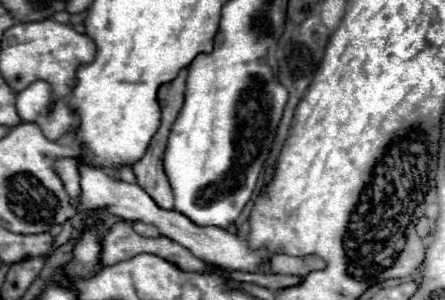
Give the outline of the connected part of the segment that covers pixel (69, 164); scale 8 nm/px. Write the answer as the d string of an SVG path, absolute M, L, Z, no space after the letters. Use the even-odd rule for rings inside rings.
M60 158L56 162L56 172L62 178L68 194L76 200L80 196L80 174L78 174L78 162L72 158Z

